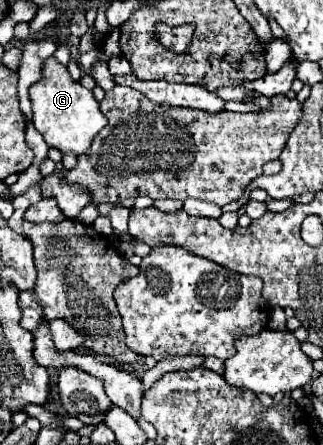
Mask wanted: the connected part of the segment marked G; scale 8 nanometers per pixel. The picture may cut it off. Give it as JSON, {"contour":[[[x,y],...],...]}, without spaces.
{"contour":[[[49,57],[43,63],[43,77],[35,85],[31,85],[29,97],[33,103],[35,129],[43,135],[49,147],[55,147],[63,153],[85,153],[93,137],[107,125],[107,117],[99,111],[99,103],[95,101],[93,93],[85,89],[79,81],[73,81],[67,67],[61,65],[55,57]]]}

